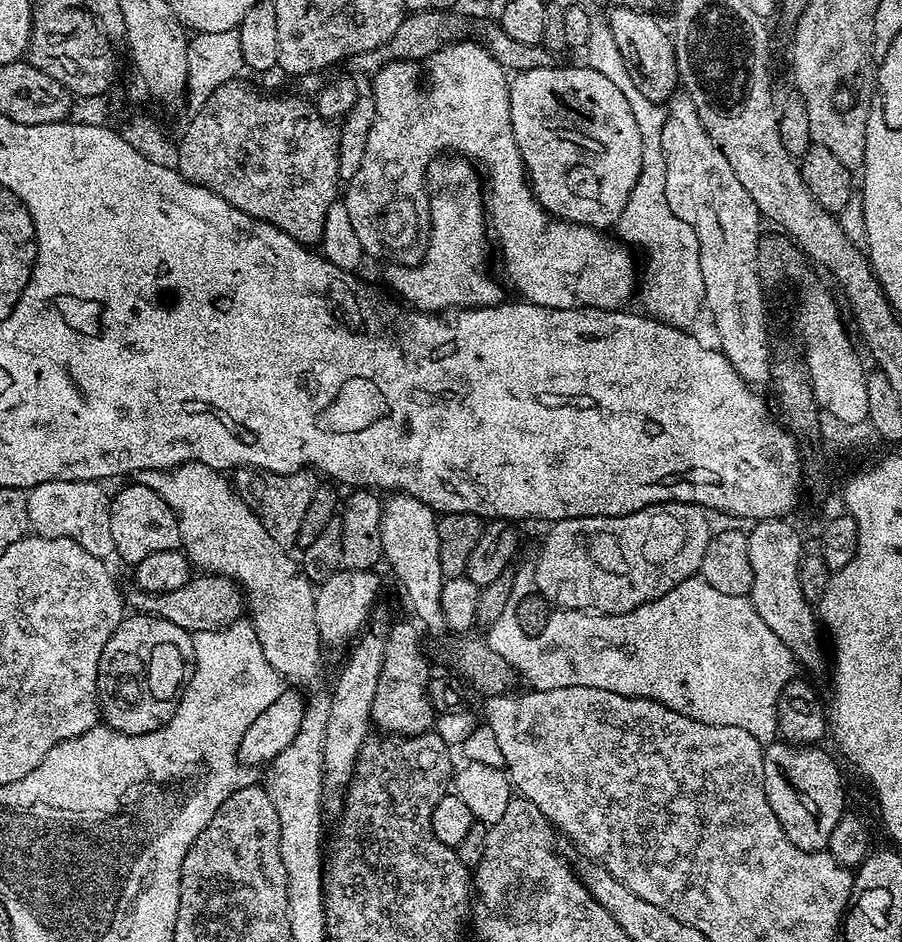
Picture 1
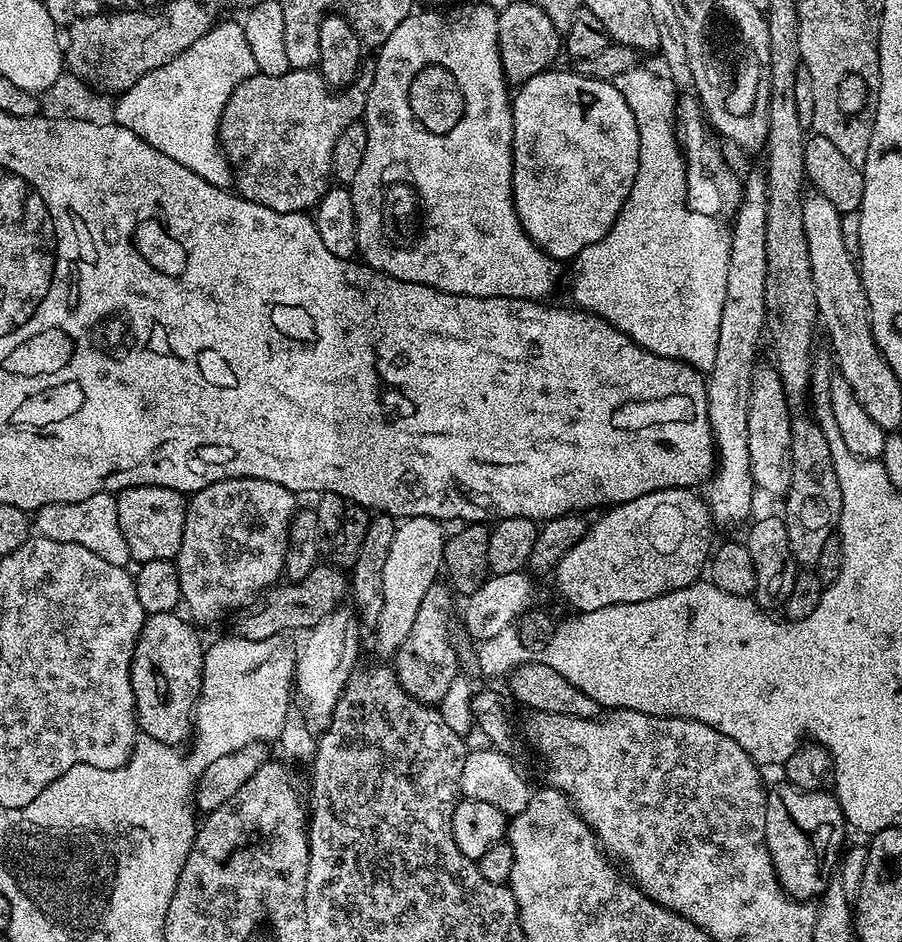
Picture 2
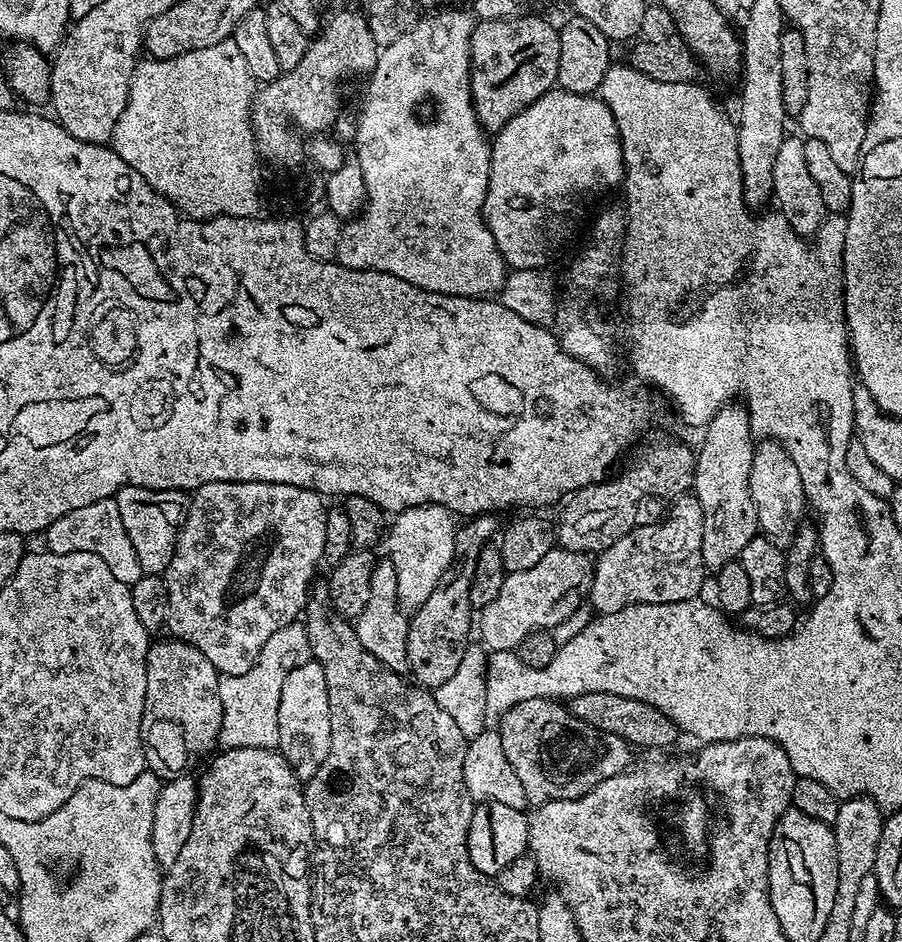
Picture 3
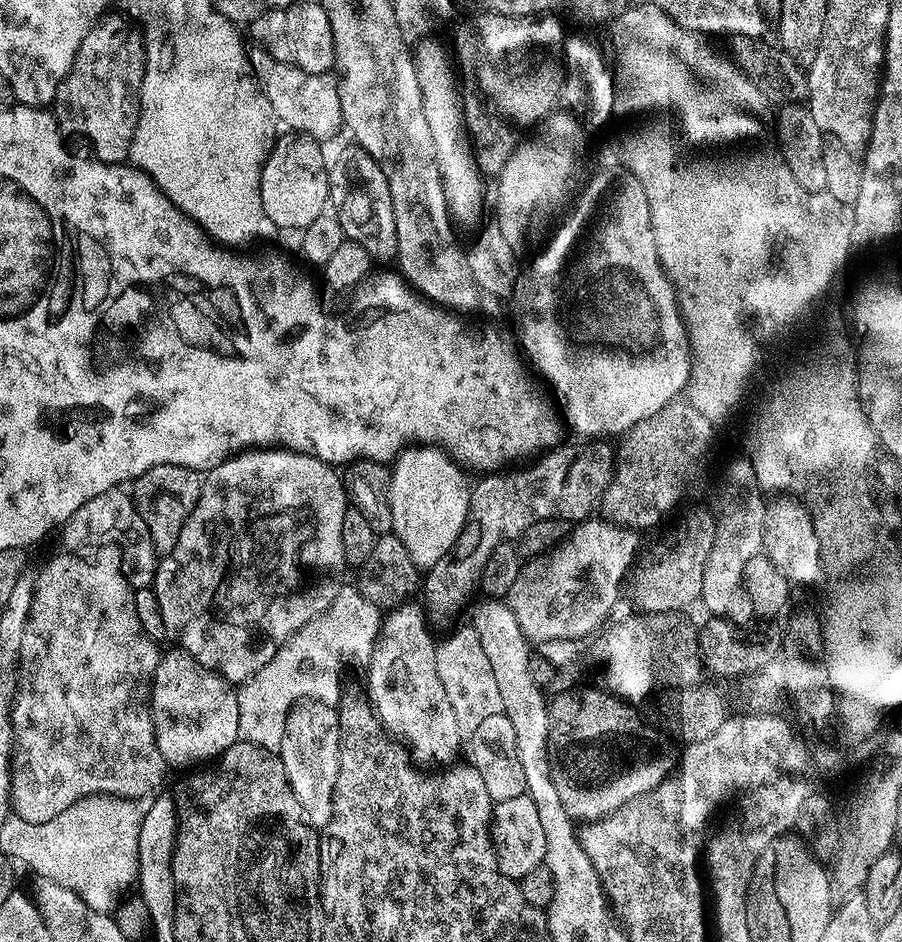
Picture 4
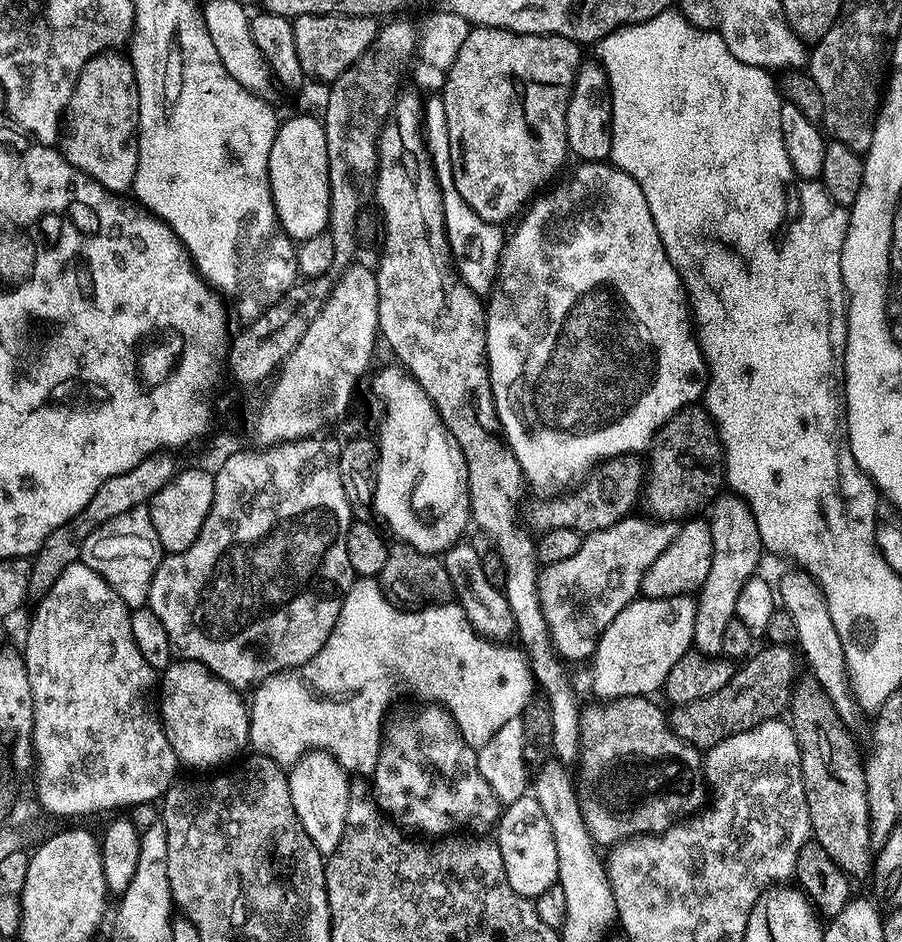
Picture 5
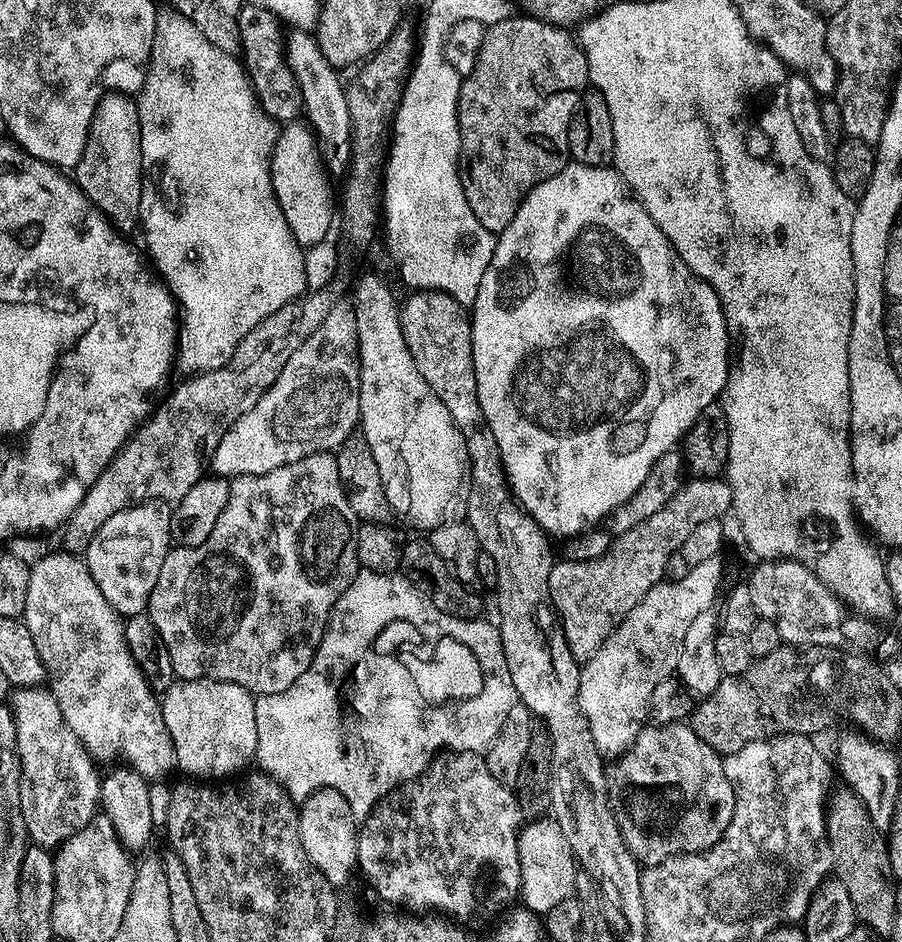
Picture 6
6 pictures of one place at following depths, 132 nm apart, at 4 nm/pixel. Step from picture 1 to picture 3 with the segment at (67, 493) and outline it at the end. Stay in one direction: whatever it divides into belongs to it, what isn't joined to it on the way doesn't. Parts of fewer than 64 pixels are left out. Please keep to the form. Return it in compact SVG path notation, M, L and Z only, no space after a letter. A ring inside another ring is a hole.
M112 498L90 502L90 506L78 506L78 510L70 510L70 514L62 514L43 533L47 551L54 554L70 554L68 548L77 548L79 552L85 552L88 548L96 548L94 554L102 558L114 570L114 578L126 585L134 585L140 581L141 570L138 562L138 554L134 554L134 548L126 530L122 526L122 518L118 514L118 508L112 508ZM88 512L104 512L104 516L88 516ZM112 512L112 516L108 516ZM84 516L88 516L88 532L84 532L84 540L80 540L80 532L72 536L72 528L80 528L84 524Z

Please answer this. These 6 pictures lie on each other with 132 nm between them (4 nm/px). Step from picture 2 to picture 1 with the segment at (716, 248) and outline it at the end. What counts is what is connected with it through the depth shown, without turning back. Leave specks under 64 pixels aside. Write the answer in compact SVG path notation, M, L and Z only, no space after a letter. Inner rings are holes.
M603 15L592 16L586 53L587 67L598 70L598 74L606 74L606 78L610 78L610 82L614 82L618 90L622 90L626 102L630 102L634 122L638 122L638 134L642 134L642 166L638 182L634 182L634 190L630 190L626 206L614 228L615 231L620 231L619 239L625 245L633 249L641 248L648 255L648 269L645 272L643 269L642 272L643 311L663 324L691 329L691 324L699 318L700 312L702 316L702 309L705 307L702 262L698 234L694 234L692 227L674 214L666 194L666 158L662 154L665 109L650 102L650 98L646 98L642 90L638 90L635 75L626 66L622 50L618 50L618 42L614 42L614 34Z

